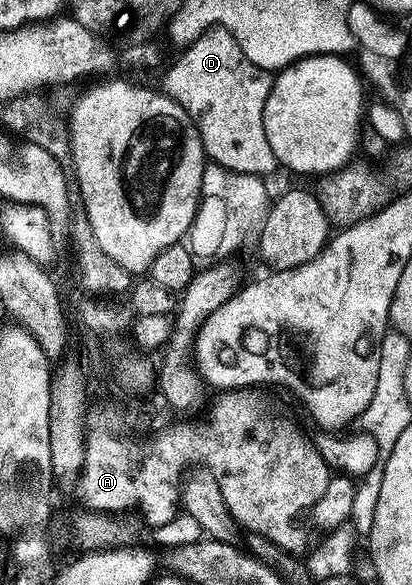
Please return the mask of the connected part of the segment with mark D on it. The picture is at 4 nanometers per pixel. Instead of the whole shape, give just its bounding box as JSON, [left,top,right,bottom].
[162,27,277,177]

